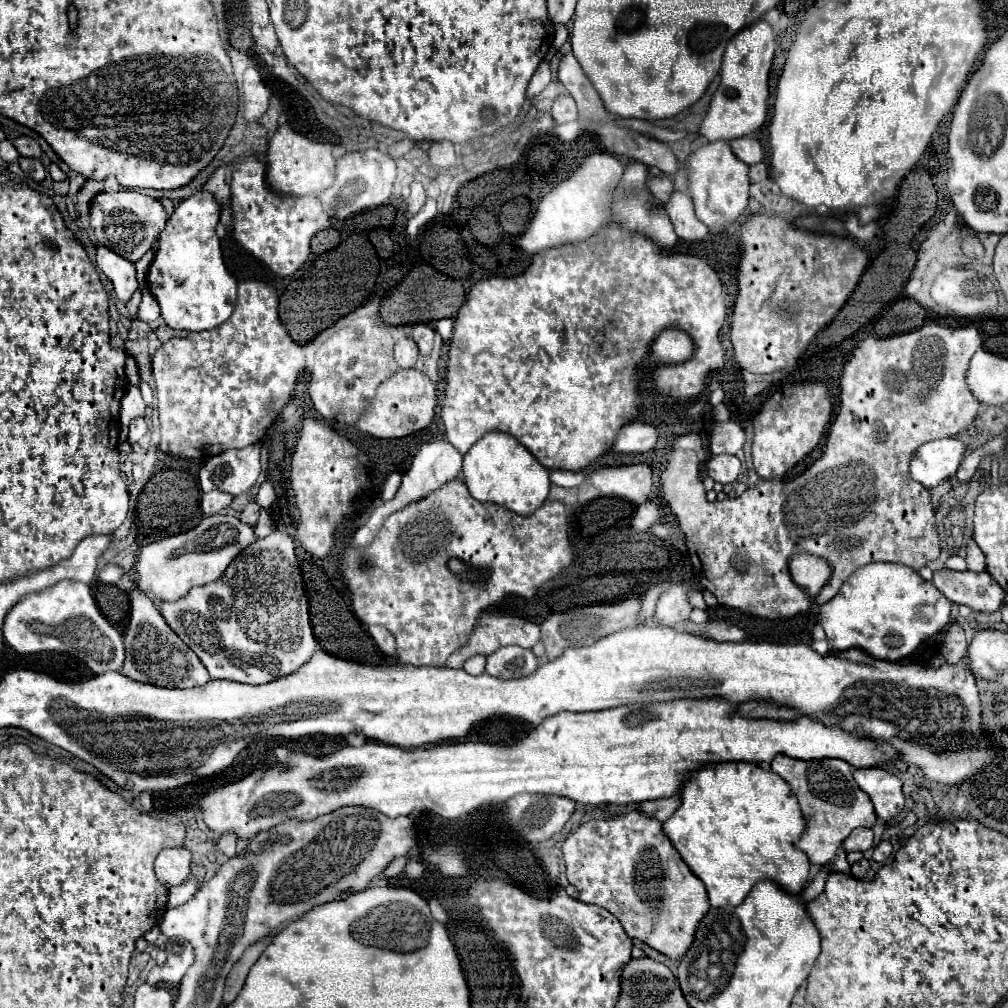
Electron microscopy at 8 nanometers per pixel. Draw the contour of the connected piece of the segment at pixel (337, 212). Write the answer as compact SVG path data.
M374 148L364 152L350 152L336 162L336 182L334 186L320 192L318 200L322 202L322 206L326 206L324 210L332 226L336 226L336 222L342 222L356 212L384 206L392 194L394 178L396 178L396 164L388 154Z

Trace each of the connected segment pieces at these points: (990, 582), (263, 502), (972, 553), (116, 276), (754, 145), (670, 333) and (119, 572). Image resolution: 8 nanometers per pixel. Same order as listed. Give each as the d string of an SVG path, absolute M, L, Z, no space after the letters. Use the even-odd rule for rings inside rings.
M948 568L936 570L934 586L954 604L964 604L976 612L1000 610L1006 592L988 572L954 572Z
M262 482L260 490L258 490L258 496L256 496L256 502L260 504L262 508L270 508L273 502L276 500L276 492L272 482Z
M974 542L968 544L968 558L966 558L966 562L968 562L970 570L984 570L986 568L984 554L982 554L982 550Z
M100 246L96 250L96 264L110 278L110 282L114 284L114 292L116 292L118 300L128 302L128 298L132 296L132 292L138 288L134 264L128 262L128 260L124 260L122 256L110 252L104 246Z
M738 138L728 144L730 144L734 156L738 156L738 160L742 160L748 166L754 166L764 160L764 150L756 138Z
M664 330L650 348L650 360L660 364L676 364L676 362L684 362L692 356L694 352L694 344L692 338L682 332L682 330Z
M108 564L108 566L104 566L104 568L98 572L98 578L100 578L100 582L104 582L104 584L116 584L124 574L126 574L126 570L124 570L122 566Z

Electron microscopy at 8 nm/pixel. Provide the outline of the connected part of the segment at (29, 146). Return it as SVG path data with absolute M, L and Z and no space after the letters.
M20 136L20 138L16 138L12 144L14 144L14 148L18 150L20 156L26 156L26 158L40 158L40 156L42 156L42 150L40 150L40 146L36 144L34 138Z

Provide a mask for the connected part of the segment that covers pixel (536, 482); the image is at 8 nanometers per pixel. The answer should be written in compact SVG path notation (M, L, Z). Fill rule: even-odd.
M488 432L480 442L476 442L464 456L462 480L468 492L480 502L500 504L520 516L530 516L536 508L544 504L550 490L548 470L510 434Z

